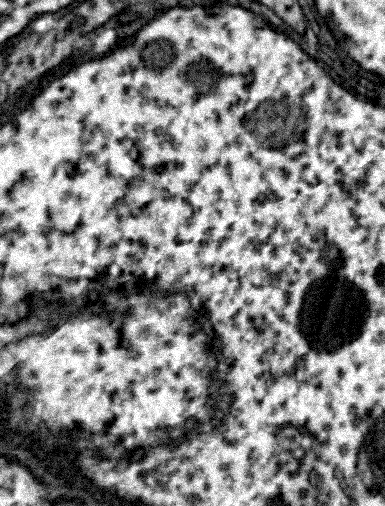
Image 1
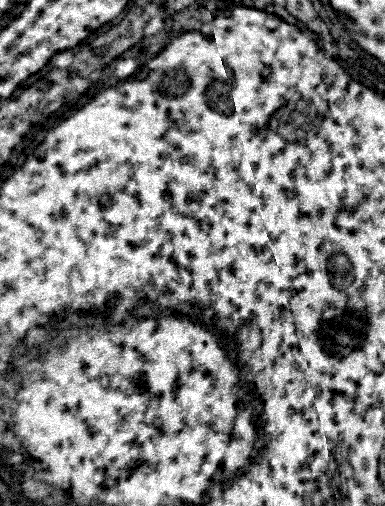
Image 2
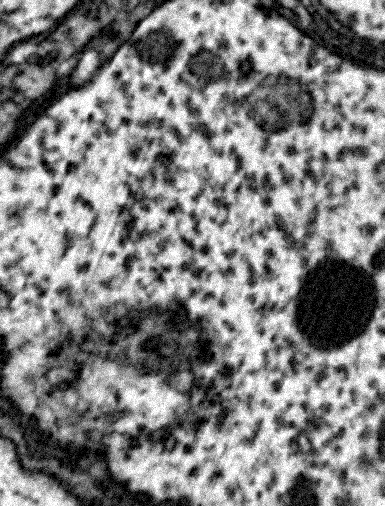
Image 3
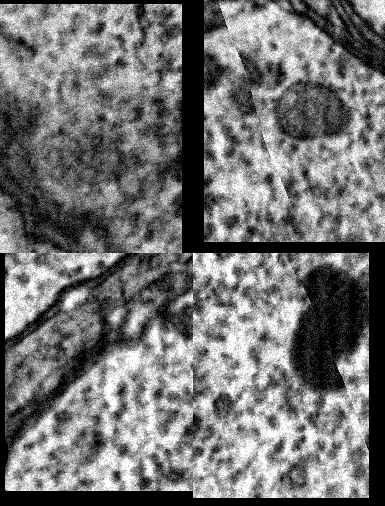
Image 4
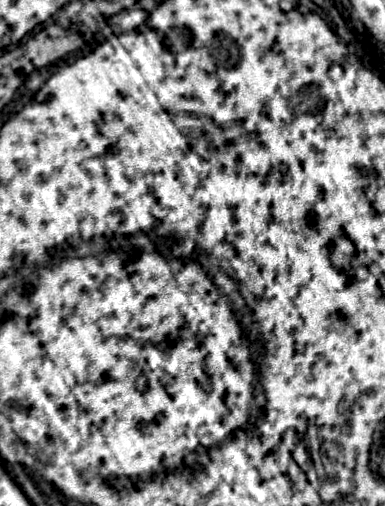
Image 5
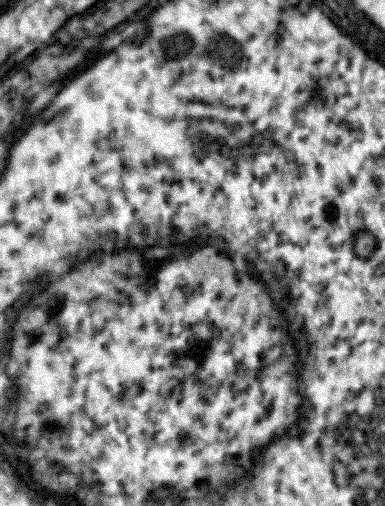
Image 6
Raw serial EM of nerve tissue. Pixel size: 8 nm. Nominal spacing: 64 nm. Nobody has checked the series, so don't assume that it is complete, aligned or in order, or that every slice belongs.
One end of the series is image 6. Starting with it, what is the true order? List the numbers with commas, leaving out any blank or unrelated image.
6, 5, 2, 1, 3, 4

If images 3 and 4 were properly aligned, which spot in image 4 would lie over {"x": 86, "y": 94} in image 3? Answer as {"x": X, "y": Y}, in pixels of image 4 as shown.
{"x": 134, "y": 344}

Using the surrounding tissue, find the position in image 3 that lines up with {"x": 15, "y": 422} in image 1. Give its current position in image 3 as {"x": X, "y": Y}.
{"x": 33, "y": 449}

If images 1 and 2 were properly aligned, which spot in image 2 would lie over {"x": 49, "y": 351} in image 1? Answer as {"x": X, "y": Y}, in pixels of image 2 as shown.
{"x": 68, "y": 403}

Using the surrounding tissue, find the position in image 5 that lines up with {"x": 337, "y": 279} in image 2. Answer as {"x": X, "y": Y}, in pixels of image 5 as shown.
{"x": 337, "y": 264}

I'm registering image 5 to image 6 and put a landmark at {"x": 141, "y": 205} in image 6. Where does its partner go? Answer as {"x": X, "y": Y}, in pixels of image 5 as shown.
{"x": 123, "y": 194}

